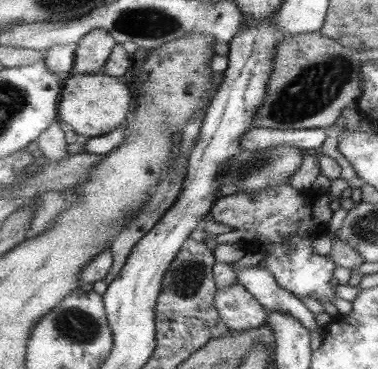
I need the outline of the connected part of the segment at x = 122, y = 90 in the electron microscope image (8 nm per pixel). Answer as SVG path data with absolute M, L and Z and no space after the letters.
M107 73L73 75L66 78L62 101L60 102L60 120L70 124L79 134L94 139L124 126L129 120L131 110L131 90L124 79Z

